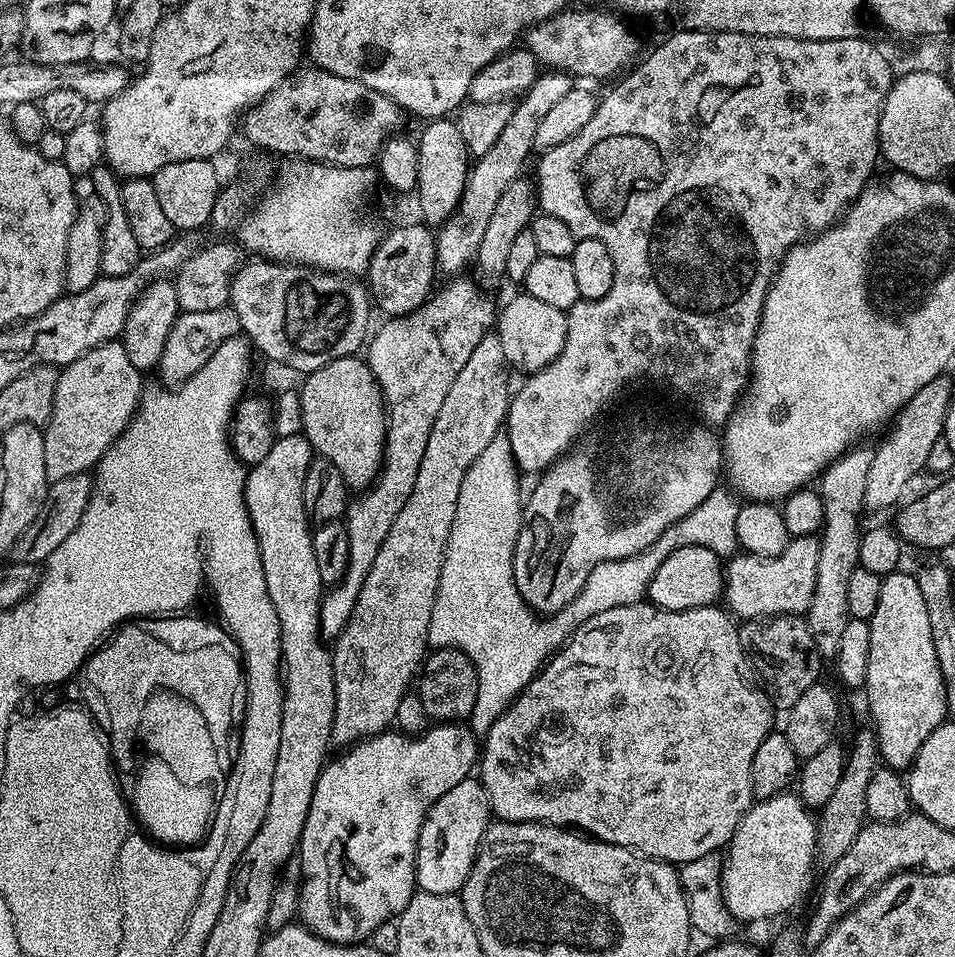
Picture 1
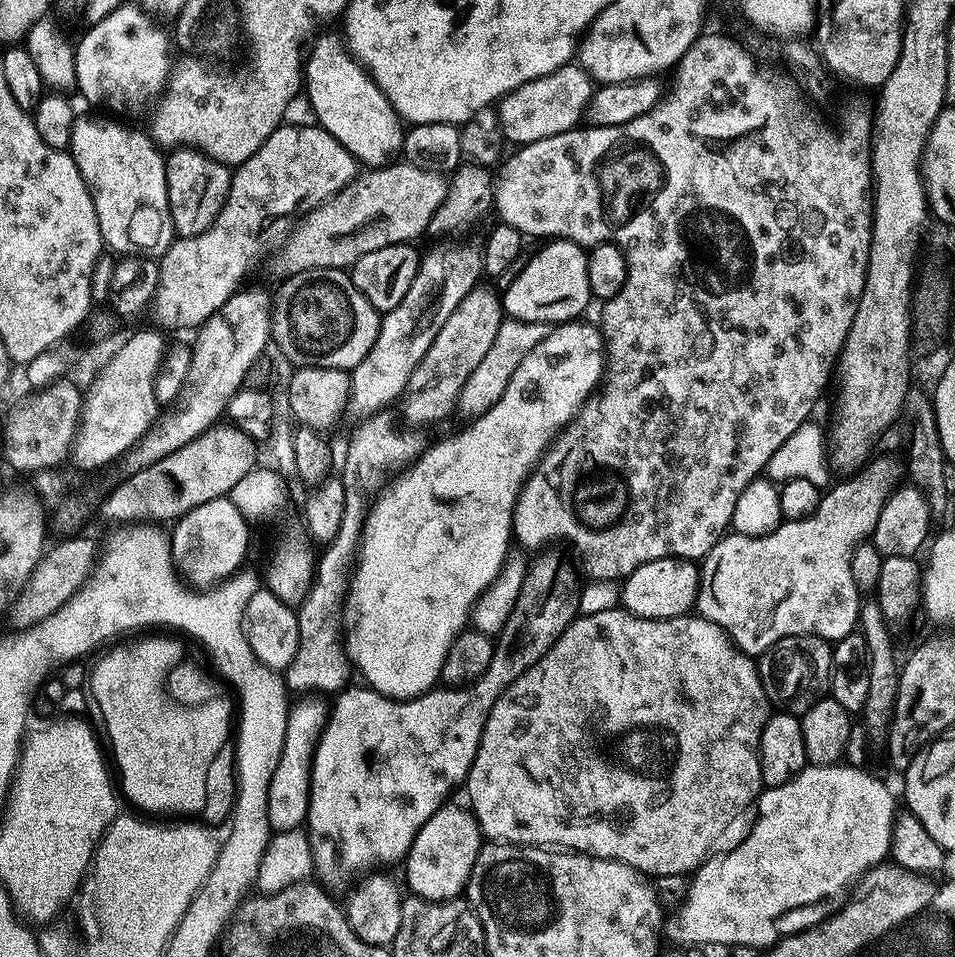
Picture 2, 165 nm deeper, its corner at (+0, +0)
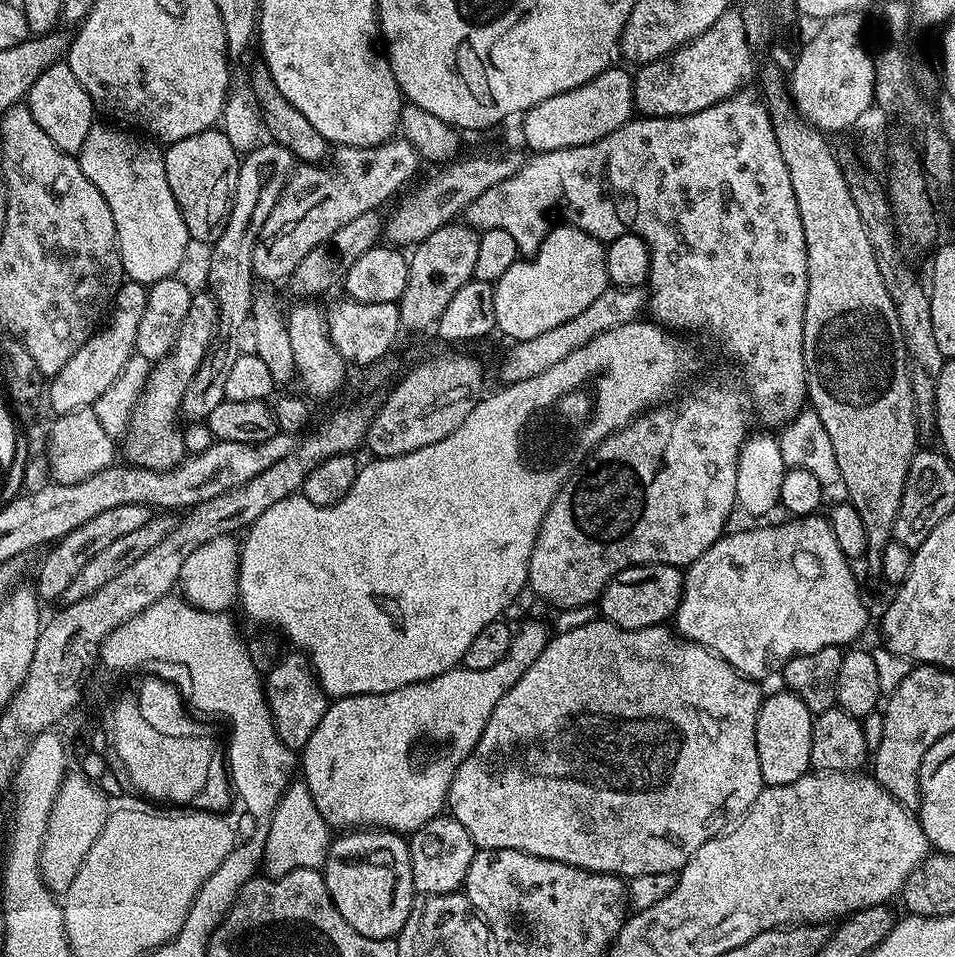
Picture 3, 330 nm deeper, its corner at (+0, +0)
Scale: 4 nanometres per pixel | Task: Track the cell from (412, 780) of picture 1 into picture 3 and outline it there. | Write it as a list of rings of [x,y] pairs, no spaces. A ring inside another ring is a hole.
[[[532,624],[528,628],[528,644],[513,643],[512,649],[506,654],[506,658],[502,658],[502,662],[498,662],[498,666],[490,666],[490,670],[470,670],[463,666],[457,666],[451,668],[449,672],[443,672],[417,684],[407,684],[398,690],[390,690],[382,694],[341,696],[333,699],[329,703],[322,722],[318,722],[314,734],[310,734],[310,738],[302,749],[302,772],[304,768],[302,780],[303,783],[307,784],[326,823],[333,829],[340,828],[336,830],[352,830],[357,826],[367,826],[372,830],[411,834],[419,830],[426,822],[430,822],[436,816],[441,815],[448,803],[448,791],[452,785],[454,774],[458,770],[458,766],[462,766],[462,762],[474,750],[478,738],[482,738],[482,730],[486,726],[486,722],[490,722],[490,714],[494,714],[494,706],[498,706],[498,702],[508,693],[510,686],[514,686],[514,682],[518,682],[518,678],[522,678],[522,674],[532,665],[532,661],[538,658],[538,654],[542,654],[542,650],[548,645],[549,639],[550,631],[548,632],[546,625]]]

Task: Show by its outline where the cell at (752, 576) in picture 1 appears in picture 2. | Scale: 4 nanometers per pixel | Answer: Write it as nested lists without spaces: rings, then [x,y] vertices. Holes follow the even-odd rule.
[[[879,455],[867,466],[861,468],[859,472],[841,479],[844,480],[841,484],[834,485],[835,483],[833,483],[831,487],[821,495],[818,506],[814,510],[814,514],[810,514],[801,520],[784,520],[775,530],[767,532],[765,536],[743,536],[740,532],[732,532],[731,534],[724,535],[724,537],[705,554],[702,563],[699,565],[700,589],[696,595],[696,603],[694,605],[695,611],[699,613],[699,615],[705,616],[710,622],[717,624],[718,627],[726,632],[730,639],[736,643],[737,648],[741,648],[746,655],[753,658],[758,658],[766,649],[770,646],[774,646],[774,642],[778,642],[787,636],[820,636],[823,640],[835,642],[853,635],[853,633],[857,631],[858,621],[860,619],[862,594],[854,586],[854,574],[850,574],[850,558],[854,554],[854,550],[857,546],[865,543],[865,541],[871,537],[874,526],[878,526],[878,514],[882,514],[882,506],[886,506],[890,494],[896,491],[902,480],[901,461],[899,464],[892,456],[878,456]]]

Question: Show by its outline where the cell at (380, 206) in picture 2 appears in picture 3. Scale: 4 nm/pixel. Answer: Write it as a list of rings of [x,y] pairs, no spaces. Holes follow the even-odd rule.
[[[508,152],[505,156],[476,156],[473,160],[462,160],[458,164],[449,165],[450,168],[445,167],[441,176],[430,181],[425,188],[418,189],[412,197],[406,197],[393,210],[392,217],[387,217],[387,239],[392,239],[393,241],[389,241],[396,246],[421,244],[426,238],[430,238],[430,234],[434,234],[434,230],[438,230],[444,224],[453,223],[459,217],[456,216],[459,212],[460,215],[467,213],[470,202],[474,202],[474,198],[482,198],[482,194],[486,194],[490,186],[498,186],[506,182],[506,178],[518,174],[524,162],[523,155]]]

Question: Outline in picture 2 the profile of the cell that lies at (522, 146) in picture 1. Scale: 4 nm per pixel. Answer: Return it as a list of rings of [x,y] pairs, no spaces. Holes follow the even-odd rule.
[[[436,246],[421,257],[418,274],[410,284],[410,290],[406,290],[406,298],[402,298],[402,302],[398,302],[394,310],[383,313],[380,333],[374,346],[370,346],[366,358],[362,358],[362,362],[358,362],[358,366],[351,369],[352,393],[348,396],[347,407],[349,413],[353,412],[356,418],[367,418],[387,409],[392,406],[388,404],[395,400],[397,403],[403,397],[408,391],[408,383],[418,362],[422,362],[426,350],[430,350],[434,338],[438,338],[438,330],[442,330],[446,318],[454,314],[454,306],[458,306],[458,302],[462,302],[462,298],[466,298],[466,294],[470,294],[470,290],[477,287],[478,278],[482,276],[481,266],[479,249],[472,246]]]

